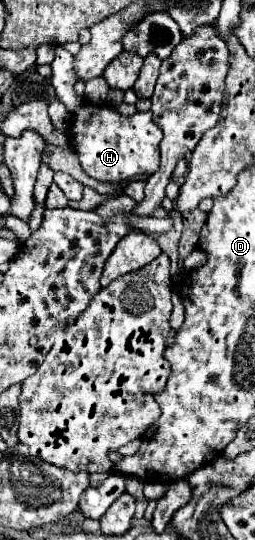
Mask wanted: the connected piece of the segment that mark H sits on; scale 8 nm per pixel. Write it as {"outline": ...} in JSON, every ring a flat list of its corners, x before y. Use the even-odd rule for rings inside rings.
{"outline":[[59,46,55,60,51,62,51,84,61,98,61,102,67,106,69,114,73,116,71,124,71,146,75,148,79,162,83,170,109,184,117,184,125,178,145,174,151,176,159,168,159,140,161,140,161,128,153,122,151,112,135,112,133,116,125,118,111,110,109,106,83,106,85,102,77,98,73,86,75,86,75,72,73,72,73,56]]}

